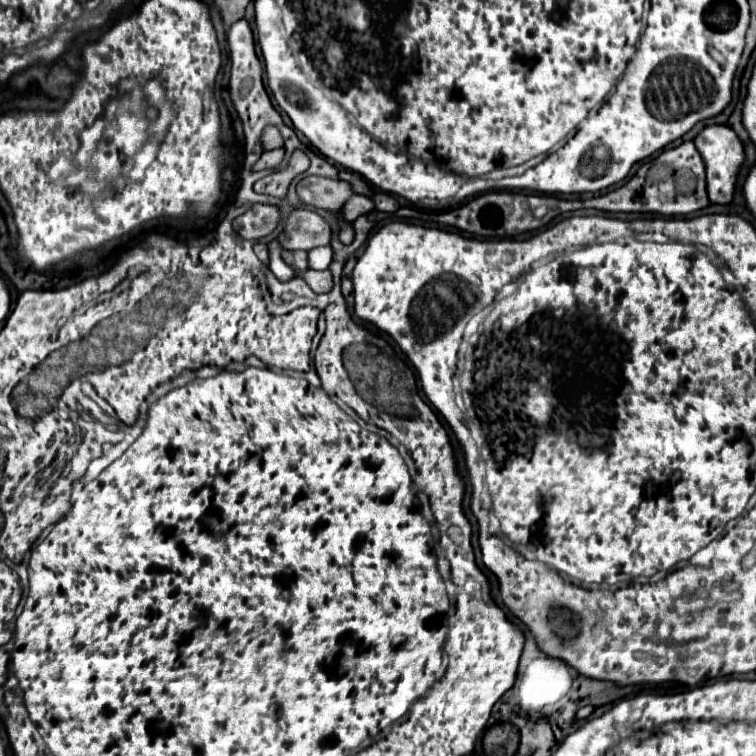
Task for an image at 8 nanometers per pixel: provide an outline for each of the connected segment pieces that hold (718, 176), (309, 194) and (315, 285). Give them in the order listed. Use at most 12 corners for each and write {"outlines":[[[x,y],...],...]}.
{"outlines":[[[724,125],[694,139],[706,163],[708,197],[734,199],[744,143]],[[306,177],[298,195],[306,205],[338,215],[352,187],[326,177]],[[312,271],[308,285],[316,293],[332,289],[330,271]]]}

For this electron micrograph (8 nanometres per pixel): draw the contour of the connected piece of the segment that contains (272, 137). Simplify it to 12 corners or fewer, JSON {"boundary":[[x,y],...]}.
{"boundary":[[276,127],[262,133],[262,149],[272,151],[283,145],[284,139]]}

